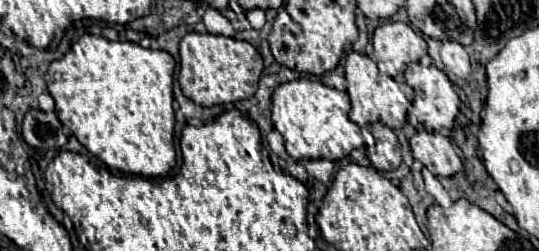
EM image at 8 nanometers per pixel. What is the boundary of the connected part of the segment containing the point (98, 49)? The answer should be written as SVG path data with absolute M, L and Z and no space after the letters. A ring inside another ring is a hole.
M83 34L61 60L51 62L51 66L47 70L47 88L49 88L49 94L55 100L55 110L57 110L57 116L61 120L61 124L67 126L73 132L73 136L91 154L95 154L99 160L103 160L111 170L119 170L119 172L125 172L125 174L137 174L137 176L153 178L153 176L167 174L175 166L175 144L173 144L173 126L175 126L175 112L173 112L173 64L175 64L173 56L167 54L167 52L163 52L163 50L143 48L143 46L139 46L135 42L109 42L103 36Z

